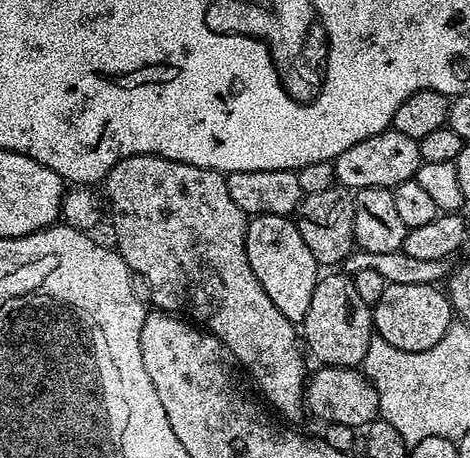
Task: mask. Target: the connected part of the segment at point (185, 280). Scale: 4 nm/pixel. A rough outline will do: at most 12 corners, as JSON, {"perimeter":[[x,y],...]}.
{"perimeter":[[138,154],[105,179],[117,249],[276,415],[305,414],[296,323],[218,170]]}

